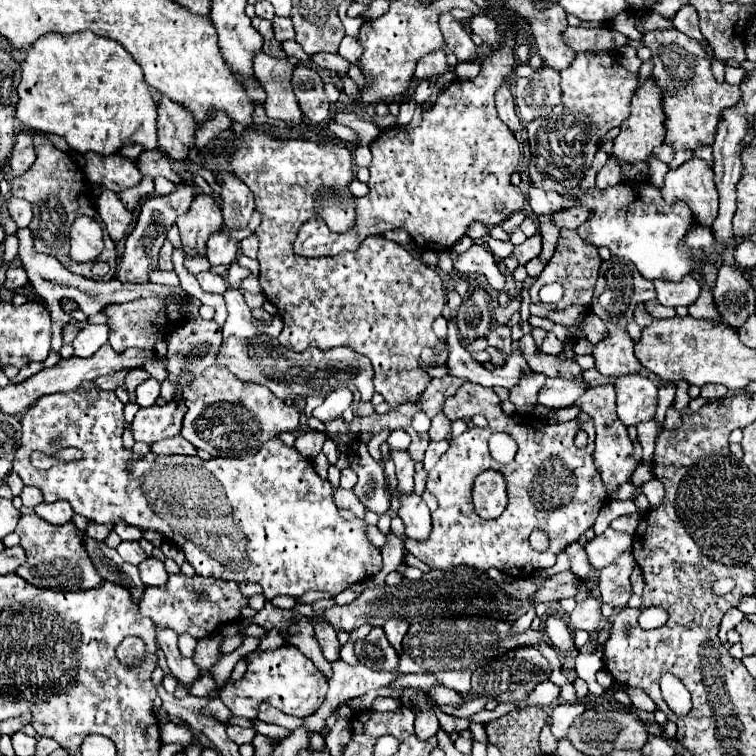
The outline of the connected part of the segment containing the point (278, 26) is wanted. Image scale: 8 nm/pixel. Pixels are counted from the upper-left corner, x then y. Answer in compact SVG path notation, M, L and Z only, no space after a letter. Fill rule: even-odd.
M274 17L272 25L274 25L274 31L276 31L276 41L278 43L282 43L286 39L294 39L294 27L292 27L290 17Z

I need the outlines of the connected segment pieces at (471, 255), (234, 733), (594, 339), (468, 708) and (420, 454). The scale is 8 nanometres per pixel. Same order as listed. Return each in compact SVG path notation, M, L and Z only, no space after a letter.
M474 243L474 245L470 247L470 251L458 255L458 257L454 259L454 269L456 269L458 273L462 273L462 275L480 273L480 275L486 277L492 288L500 289L500 291L504 288L502 280L505 280L505 277L498 271L492 253L490 253L486 247L478 245L478 243Z
M228 727L226 733L228 733L228 739L234 741L236 745L250 743L254 739L254 735L256 735L254 729L242 729L242 727Z
M588 313L588 317L582 321L582 327L584 327L584 333L586 333L586 339L590 343L600 343L602 337L606 337L606 327L602 327L602 319L596 315L596 313Z
M472 697L472 699L464 699L464 705L460 705L460 707L448 707L448 705L442 705L440 709L446 713L446 715L454 715L454 717L470 717L470 715L474 715L474 713L478 713L478 711L482 711L484 709L484 705L486 705L486 699L484 697Z
M408 427L406 429L408 433L410 433L410 437L412 437L412 443L410 443L410 447L408 447L408 451L410 451L410 455L414 457L414 461L423 461L424 459L424 451L426 451L426 447L428 447L428 439L426 437L422 437L420 433L416 433L412 427Z

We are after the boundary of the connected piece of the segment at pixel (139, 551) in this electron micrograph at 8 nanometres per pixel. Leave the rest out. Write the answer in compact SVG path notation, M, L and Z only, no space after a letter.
M122 541L116 549L120 553L120 557L126 561L126 563L132 563L132 565L140 565L148 555L144 553L144 549L138 545L138 541Z

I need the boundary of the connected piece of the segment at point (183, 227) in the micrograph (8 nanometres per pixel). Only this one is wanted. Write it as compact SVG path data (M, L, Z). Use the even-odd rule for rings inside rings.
M198 193L186 215L176 219L186 255L206 255L206 241L222 229L222 211L212 195Z

